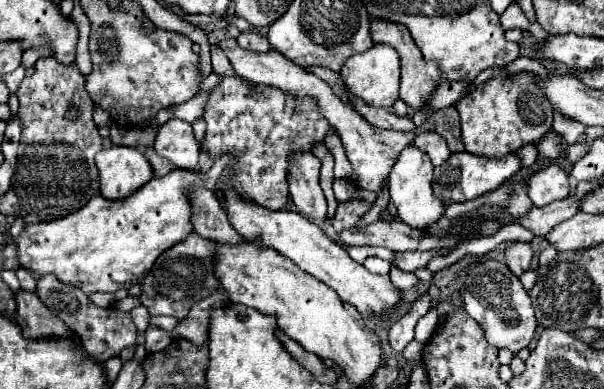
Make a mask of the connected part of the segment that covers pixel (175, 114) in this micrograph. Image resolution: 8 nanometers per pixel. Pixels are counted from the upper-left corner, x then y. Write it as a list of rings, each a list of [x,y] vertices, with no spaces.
[[[200,91],[200,93],[196,93],[196,95],[194,95],[190,101],[186,101],[186,103],[180,103],[180,105],[172,105],[172,107],[162,109],[162,111],[152,119],[152,123],[164,125],[164,123],[170,121],[170,119],[184,119],[184,121],[188,121],[188,123],[194,123],[194,121],[200,119],[202,113],[204,113],[204,105],[206,105],[206,101],[208,101],[208,93],[210,93],[210,91]]]

